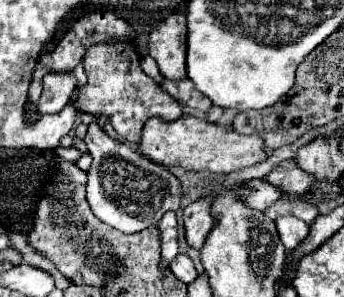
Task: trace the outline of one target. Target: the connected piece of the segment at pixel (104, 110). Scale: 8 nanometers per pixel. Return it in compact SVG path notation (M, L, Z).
M110 41L110 43L100 43L100 45L90 47L84 55L84 69L88 75L88 83L74 91L72 105L82 113L90 113L96 117L108 117L112 127L118 131L118 135L122 135L130 143L140 143L142 127L150 117L160 117L162 121L176 121L182 115L180 103L174 101L156 81L144 75L144 71L140 69L140 55L132 41Z

